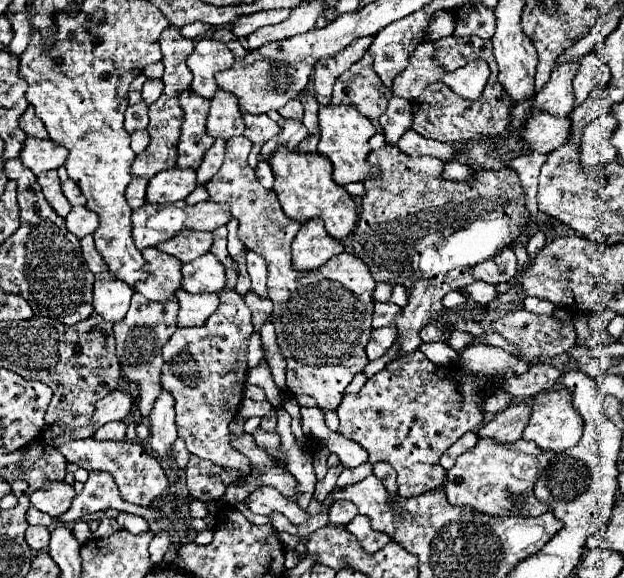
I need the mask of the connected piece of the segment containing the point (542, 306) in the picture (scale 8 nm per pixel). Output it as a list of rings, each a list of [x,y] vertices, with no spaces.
[[[534,297],[524,298],[523,305],[526,310],[540,315],[552,315],[554,304],[546,300],[537,299]]]

